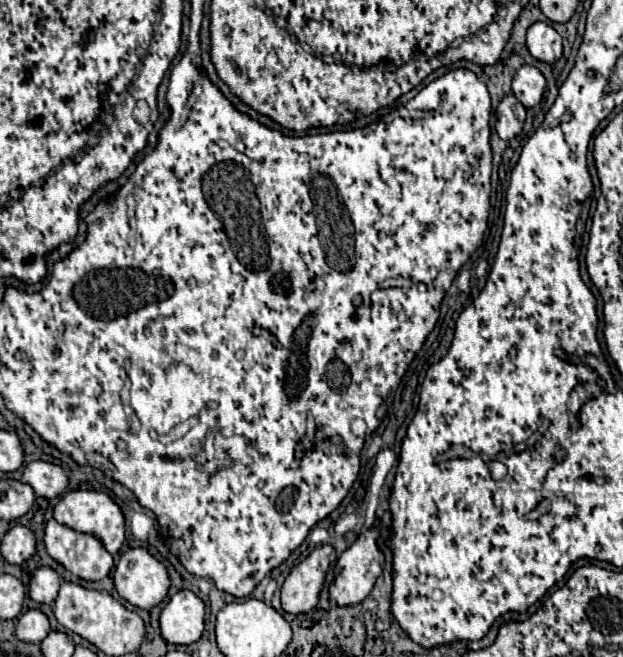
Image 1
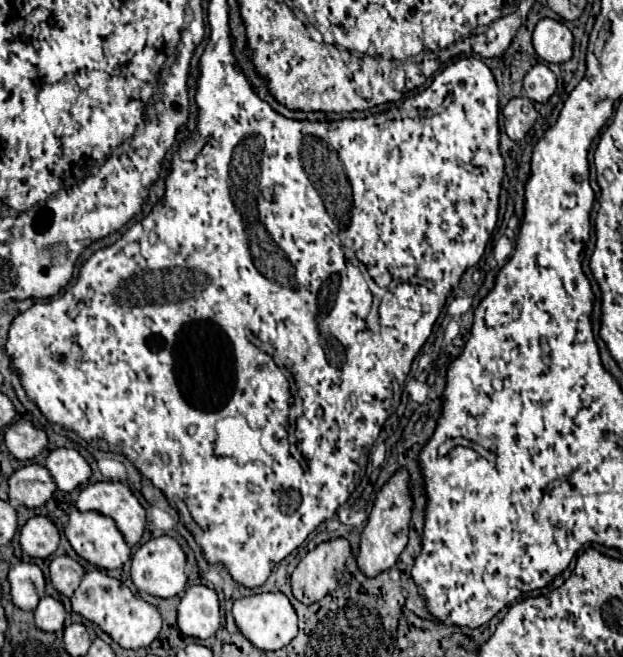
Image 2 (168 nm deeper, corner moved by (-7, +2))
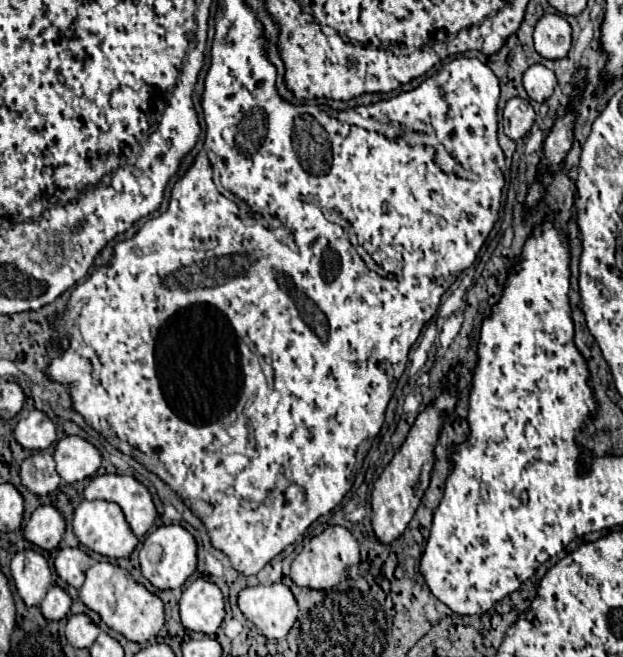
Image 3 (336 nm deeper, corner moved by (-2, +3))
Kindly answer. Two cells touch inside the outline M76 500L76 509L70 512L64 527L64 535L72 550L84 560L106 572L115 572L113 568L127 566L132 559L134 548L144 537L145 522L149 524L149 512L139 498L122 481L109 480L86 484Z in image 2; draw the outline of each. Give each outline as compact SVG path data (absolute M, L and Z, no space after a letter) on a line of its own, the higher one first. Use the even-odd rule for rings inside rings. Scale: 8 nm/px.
M106 480L95 482L95 484L86 484L82 487L80 493L76 500L76 509L83 512L95 510L111 517L129 547L136 548L142 537L148 532L147 529L145 530L145 522L149 524L149 512L145 511L143 504L131 492L128 485L124 484L123 481L112 482Z
M73 509L64 527L64 535L78 556L106 572L115 572L113 568L121 568L123 564L125 567L132 559L134 548L129 547L113 519L101 512Z

